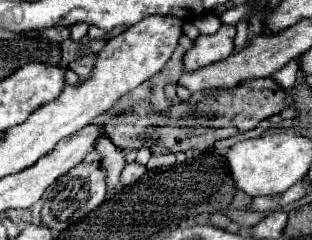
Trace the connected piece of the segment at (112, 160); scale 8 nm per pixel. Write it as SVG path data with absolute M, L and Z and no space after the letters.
M104 134L100 136L100 142L96 142L94 150L100 154L100 164L102 164L104 172L106 172L106 184L108 184L108 194L110 194L110 192L116 188L118 180L120 180L122 168L126 166L124 154L120 154L120 152L114 148L112 140L110 140L108 136L104 136Z

